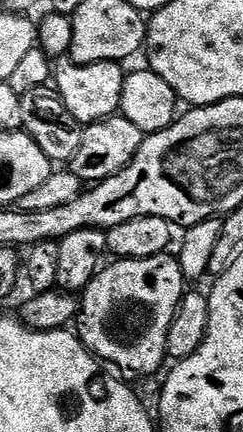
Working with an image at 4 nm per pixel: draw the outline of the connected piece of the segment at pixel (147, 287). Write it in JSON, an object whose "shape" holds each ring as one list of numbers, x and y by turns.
{"shape":[[171,253,154,255,148,259,115,259,111,261,111,264,109,263,81,292,77,316,79,339,96,359,110,365,116,372,124,376,155,375,159,371,159,366,167,359,169,325,173,325,173,317,185,294,185,280,181,265,178,258]]}

